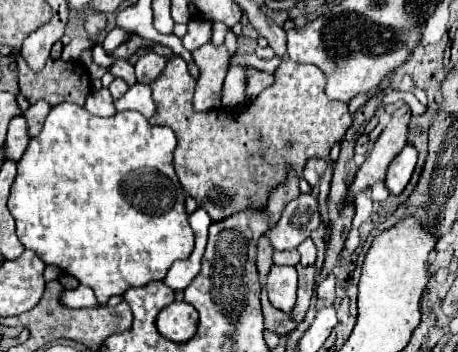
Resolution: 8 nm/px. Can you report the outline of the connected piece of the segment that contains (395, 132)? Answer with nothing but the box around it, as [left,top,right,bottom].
[349,105,411,199]

